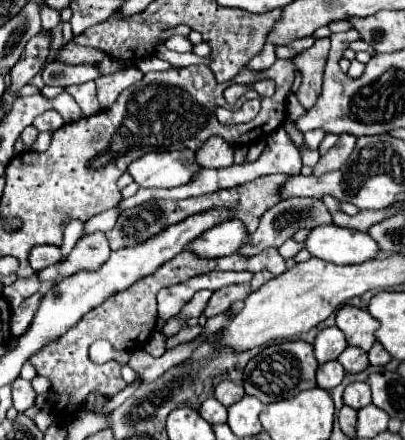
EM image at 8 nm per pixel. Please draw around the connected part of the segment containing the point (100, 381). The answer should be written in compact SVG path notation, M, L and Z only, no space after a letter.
M272 248L266 252L260 252L256 256L250 256L250 258L238 256L238 254L232 254L226 258L200 258L200 256L192 254L190 250L184 250L178 256L174 256L170 262L162 264L154 274L138 280L128 290L116 292L114 296L104 300L98 308L88 312L74 328L70 328L70 332L66 332L66 336L62 336L62 340L48 344L42 352L38 352L30 358L38 376L44 376L50 380L50 394L56 398L52 404L54 416L66 420L68 416L72 416L74 412L80 410L78 406L86 404L86 400L92 392L100 392L102 396L114 396L120 390L124 390L126 382L122 380L122 374L120 374L122 366L116 360L110 360L106 364L94 364L88 356L88 348L96 340L108 340L114 350L142 348L148 342L148 338L152 336L152 332L156 330L156 320L158 320L156 294L162 288L186 282L188 278L192 278L196 274L206 274L212 270L248 270L252 274L256 274L260 270L268 270L274 276L278 276L286 270L286 264L284 264L284 258L278 254L278 250L272 250Z

